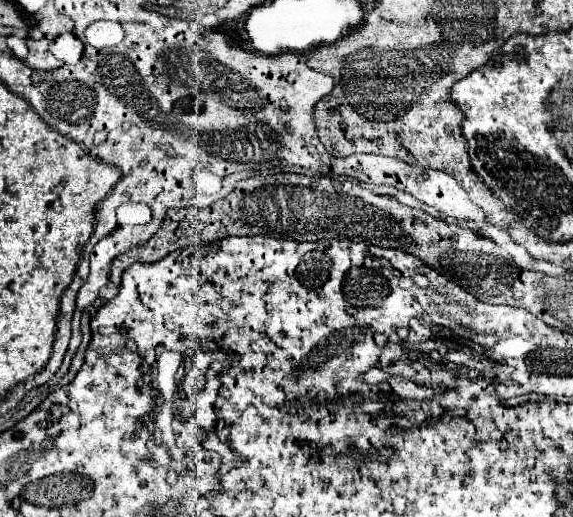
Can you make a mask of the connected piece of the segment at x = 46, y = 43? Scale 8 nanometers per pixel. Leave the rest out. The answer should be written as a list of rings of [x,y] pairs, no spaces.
[[[26,38],[26,44],[28,44],[28,56],[26,56],[24,64],[28,68],[54,70],[54,68],[62,66],[62,62],[58,58],[54,58],[54,54],[50,52],[50,40],[46,40],[46,38],[42,38],[42,40]]]

